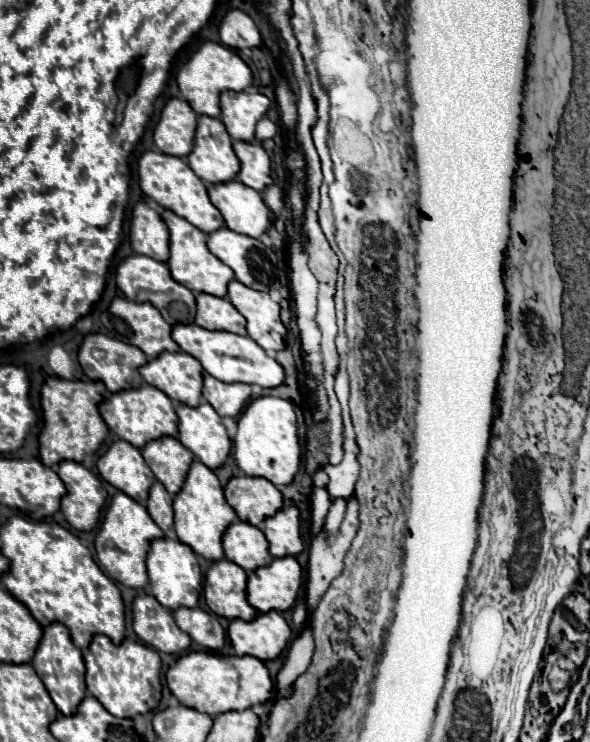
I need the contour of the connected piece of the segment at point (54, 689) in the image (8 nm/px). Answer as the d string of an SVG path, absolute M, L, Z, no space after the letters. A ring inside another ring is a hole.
M52 623L48 627L44 627L44 637L36 649L36 655L32 659L32 667L36 669L38 677L42 679L42 683L46 685L52 701L56 703L58 711L62 715L72 715L76 713L78 703L84 699L86 695L86 685L84 685L84 661L82 661L82 653L80 649L76 649L76 645L72 645L70 633L66 625L60 623Z

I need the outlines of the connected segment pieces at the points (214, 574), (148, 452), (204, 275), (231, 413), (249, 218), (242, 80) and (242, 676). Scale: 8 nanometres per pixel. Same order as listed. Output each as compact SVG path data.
M228 559L214 561L208 569L204 597L218 617L252 621L258 615L246 599L246 571Z
M160 437L142 447L142 457L170 495L182 489L194 453L184 449L176 437Z
M162 211L162 219L166 221L166 225L170 229L168 267L170 267L172 277L178 283L182 283L184 287L188 287L190 291L208 293L208 295L216 295L216 297L226 297L228 283L234 279L232 269L228 269L228 265L224 265L218 257L212 257L212 253L208 253L206 235L200 229L196 229L194 225L190 225L186 219L174 215L172 211Z
M208 373L204 375L202 397L216 409L220 417L236 417L246 407L252 387L246 383L222 383Z
M240 181L218 185L206 183L206 189L212 205L222 213L228 229L248 237L260 237L266 233L270 223L270 209L264 205L260 193L248 189Z
M204 43L190 61L178 71L178 87L184 95L184 99L192 105L192 109L198 115L218 117L220 115L220 93L222 91L244 91L252 83L252 71L250 67L238 57L238 53L230 47L222 47L218 43Z
M192 651L180 657L166 673L166 683L170 691L186 707L194 707L208 715L218 715L226 711L244 711L258 703L266 703L272 697L272 677L268 667L250 655L226 657L218 653Z

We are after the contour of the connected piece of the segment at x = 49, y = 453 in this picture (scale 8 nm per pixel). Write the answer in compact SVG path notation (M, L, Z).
M58 377L46 379L40 391L44 413L44 427L40 433L40 461L46 467L56 467L66 459L80 463L84 455L92 455L100 449L102 441L108 435L108 427L98 411L104 393L106 387L100 381L66 381Z

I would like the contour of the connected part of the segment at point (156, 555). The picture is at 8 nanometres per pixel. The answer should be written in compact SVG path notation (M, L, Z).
M168 537L152 541L150 553L146 557L146 567L148 567L148 577L150 577L150 591L160 601L160 605L172 611L178 607L198 605L200 593L202 593L202 571L200 571L194 551L188 545L180 541L172 541Z

